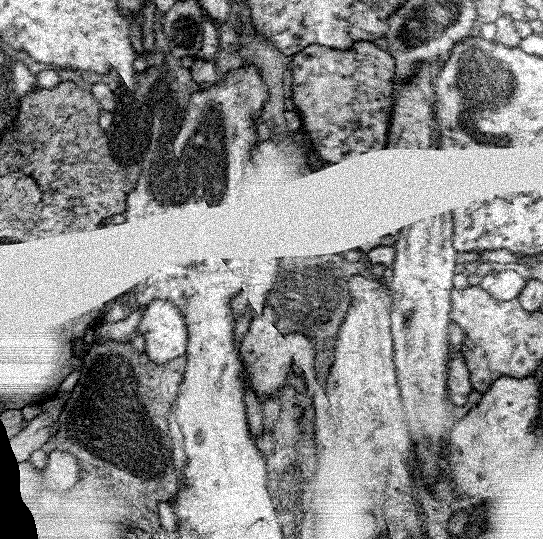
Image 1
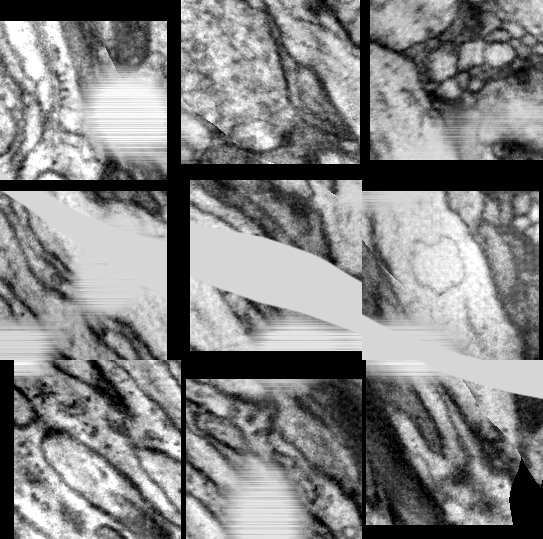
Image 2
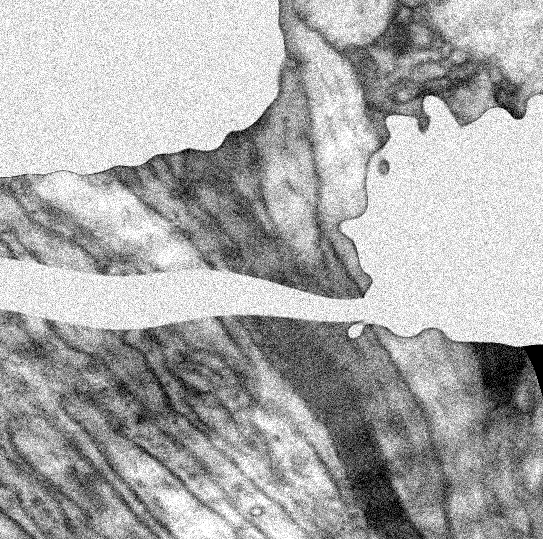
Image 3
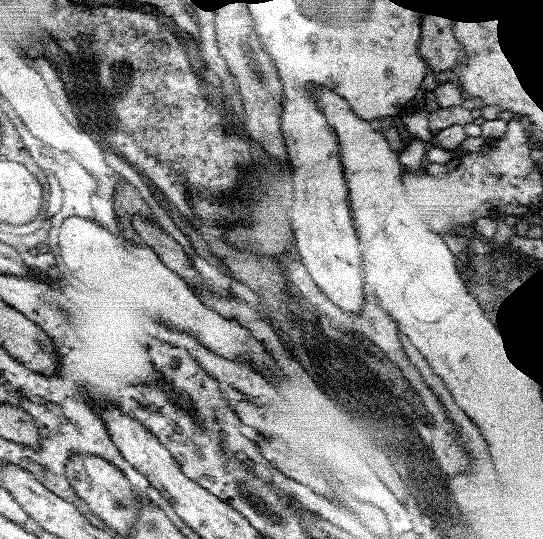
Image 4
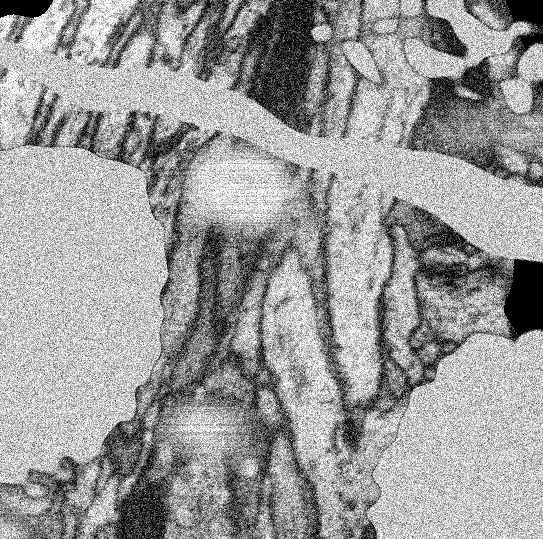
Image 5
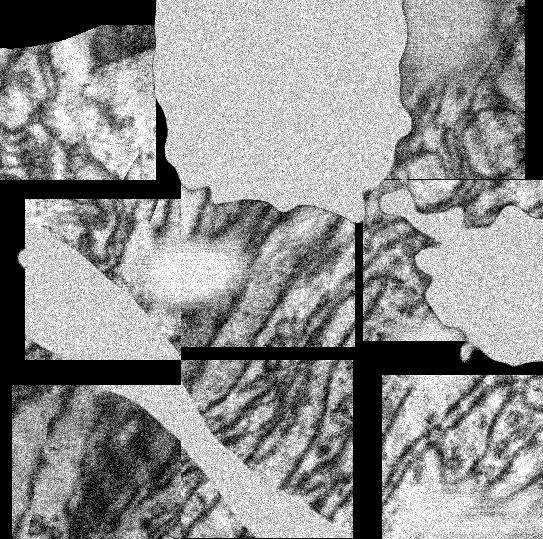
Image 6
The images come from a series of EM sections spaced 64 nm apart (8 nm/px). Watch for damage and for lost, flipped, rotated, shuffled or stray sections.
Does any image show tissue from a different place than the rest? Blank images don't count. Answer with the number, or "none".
1

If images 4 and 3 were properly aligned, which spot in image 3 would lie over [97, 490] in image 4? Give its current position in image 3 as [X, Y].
[35, 440]

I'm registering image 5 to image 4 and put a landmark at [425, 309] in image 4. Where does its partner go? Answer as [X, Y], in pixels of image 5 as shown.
[353, 205]

